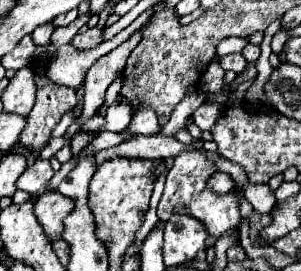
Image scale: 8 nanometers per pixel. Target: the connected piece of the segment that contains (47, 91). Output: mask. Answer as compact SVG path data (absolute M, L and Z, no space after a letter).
M36 65L34 75L38 85L36 103L26 119L24 131L20 133L20 143L30 151L42 149L48 143L50 133L58 125L62 115L76 105L74 89L50 81L46 77L46 65Z

